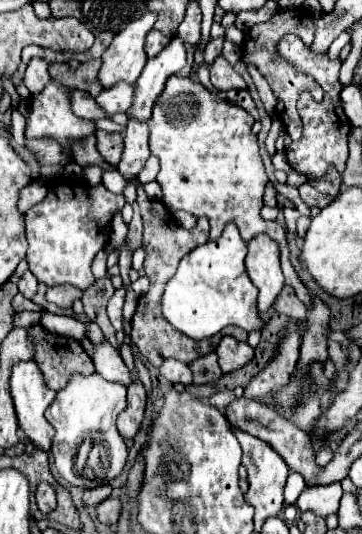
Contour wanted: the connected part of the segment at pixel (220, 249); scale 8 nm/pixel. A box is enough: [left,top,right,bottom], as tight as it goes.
[162,223,264,341]

